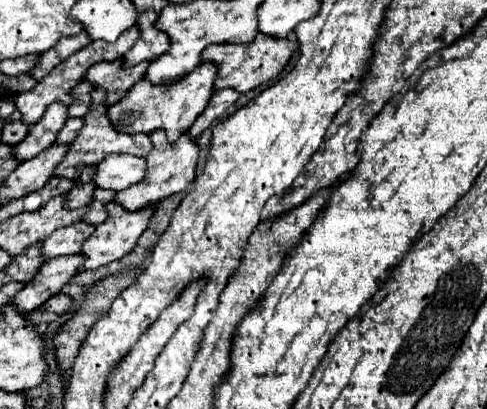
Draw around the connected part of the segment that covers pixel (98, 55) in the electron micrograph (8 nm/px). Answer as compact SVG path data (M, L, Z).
M136 25L132 29L128 29L126 33L122 33L118 37L118 41L114 43L104 43L104 41L92 41L90 45L86 45L84 49L80 49L78 53L74 53L72 57L68 57L66 61L62 61L60 65L56 65L38 85L36 89L30 89L26 93L20 93L20 97L16 97L16 107L22 113L22 121L28 125L34 125L36 121L40 121L40 117L44 115L46 107L54 101L60 101L64 105L72 105L74 97L72 97L72 89L80 83L80 79L84 79L84 73L88 73L88 69L100 61L114 61L124 57L124 53L128 53L128 49L132 49L132 45L136 43L136 37L140 37L140 33L136 33Z

